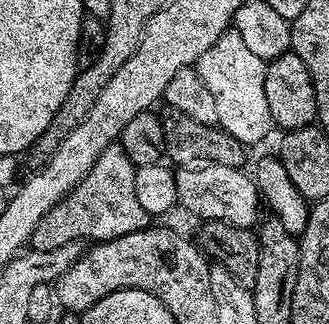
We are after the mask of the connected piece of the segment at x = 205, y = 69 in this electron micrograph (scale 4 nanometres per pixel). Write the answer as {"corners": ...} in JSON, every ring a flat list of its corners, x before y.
{"corners":[[229,28,202,56,194,69,202,76,206,88,210,88,210,96,214,96,214,104,218,107,218,126,249,148,260,142,271,130,274,123,270,116,270,104,266,104,266,76,264,61,242,41,242,36,234,28]]}

